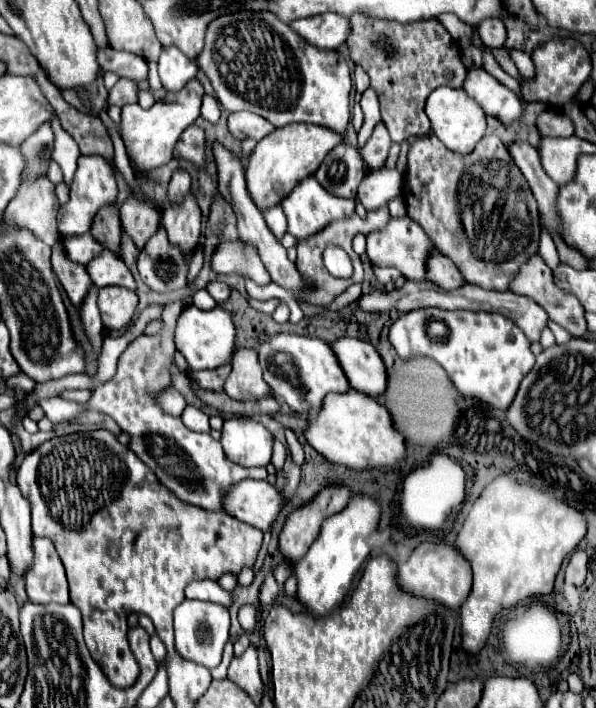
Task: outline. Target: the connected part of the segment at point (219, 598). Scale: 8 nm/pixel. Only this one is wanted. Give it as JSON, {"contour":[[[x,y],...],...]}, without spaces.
{"contour":[[[192,581],[188,587],[186,587],[186,597],[196,597],[196,599],[202,599],[202,601],[216,601],[216,603],[222,603],[222,605],[230,605],[232,603],[232,595],[228,591],[224,591],[216,581]]]}

